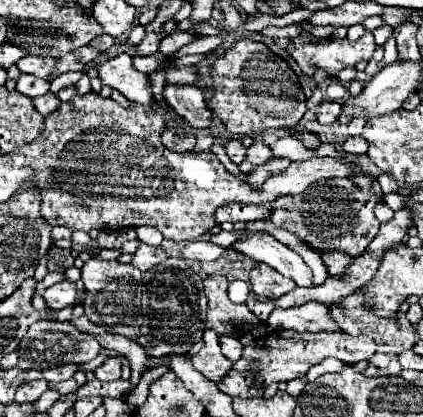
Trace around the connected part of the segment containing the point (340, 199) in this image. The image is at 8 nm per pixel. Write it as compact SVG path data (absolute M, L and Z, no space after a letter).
M343 177L323 179L313 183L303 195L285 195L273 201L271 221L277 227L287 227L301 239L307 239L313 249L341 249L349 255L361 253L379 231L379 221L373 215L375 205L383 199L377 179Z

